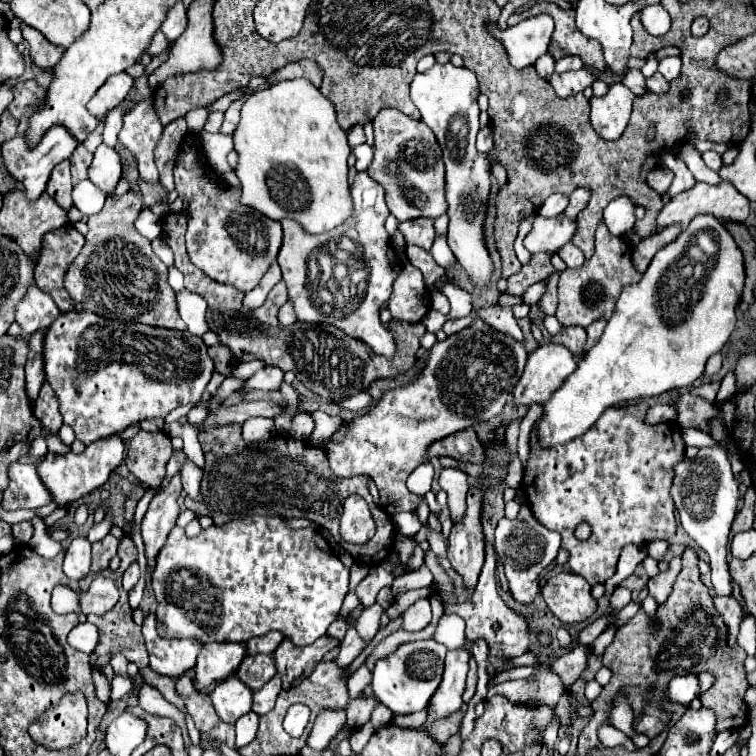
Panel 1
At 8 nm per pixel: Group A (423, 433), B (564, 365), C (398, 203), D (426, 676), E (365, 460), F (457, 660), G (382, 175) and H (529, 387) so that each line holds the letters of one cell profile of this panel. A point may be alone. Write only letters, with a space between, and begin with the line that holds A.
A E
B H
C G
D
F

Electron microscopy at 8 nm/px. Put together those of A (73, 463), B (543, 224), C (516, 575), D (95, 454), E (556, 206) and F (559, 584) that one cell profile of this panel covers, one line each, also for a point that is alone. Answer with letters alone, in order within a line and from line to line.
A D
B
C
E
F

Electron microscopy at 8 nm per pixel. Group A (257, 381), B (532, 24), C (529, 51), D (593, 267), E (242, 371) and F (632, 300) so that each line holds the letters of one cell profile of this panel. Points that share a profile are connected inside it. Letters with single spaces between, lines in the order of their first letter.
A
B C
D
E
F

